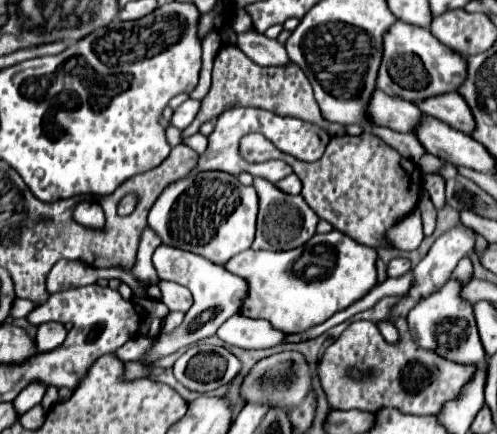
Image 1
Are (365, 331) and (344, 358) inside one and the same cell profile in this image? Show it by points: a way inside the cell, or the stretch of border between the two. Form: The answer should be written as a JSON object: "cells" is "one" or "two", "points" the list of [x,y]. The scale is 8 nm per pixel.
{"cells":"one","points":[[344,349]]}

